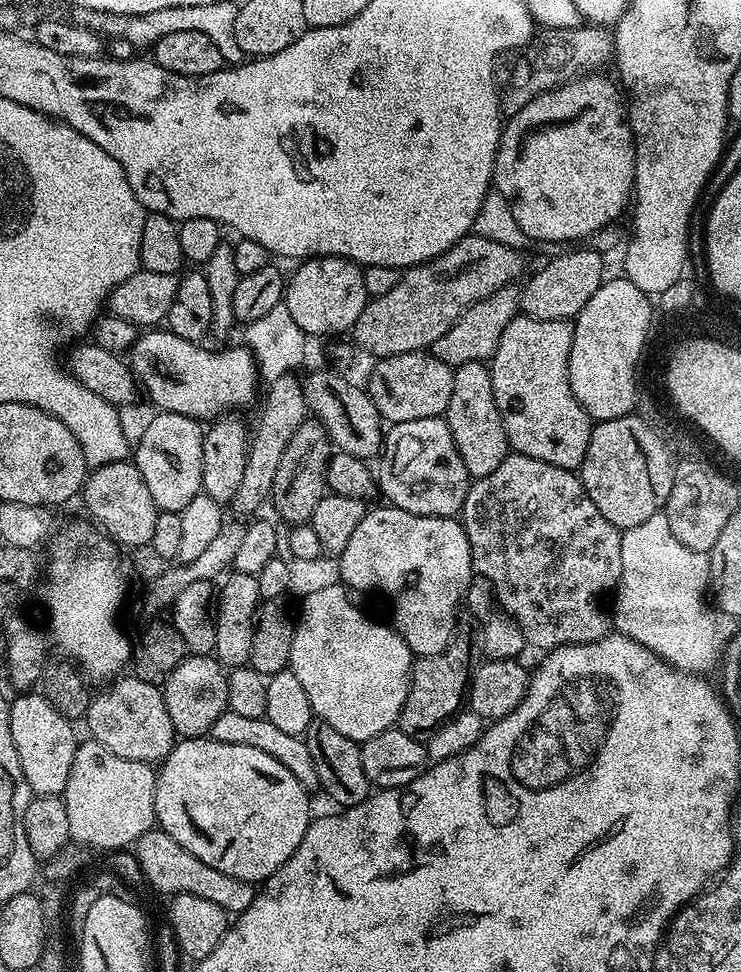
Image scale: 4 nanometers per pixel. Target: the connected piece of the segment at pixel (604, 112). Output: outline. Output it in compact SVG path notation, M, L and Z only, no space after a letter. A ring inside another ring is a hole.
M578 75L552 91L541 92L522 110L507 117L503 125L496 151L496 169L492 172L494 188L510 202L514 219L529 241L552 240L559 245L563 245L564 240L583 241L580 240L583 236L592 236L614 223L633 199L636 139L632 137L628 121L628 104L617 81L602 75Z

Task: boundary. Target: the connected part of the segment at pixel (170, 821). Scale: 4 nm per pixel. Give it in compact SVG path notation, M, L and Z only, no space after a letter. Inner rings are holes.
M211 738L181 739L159 765L154 810L159 831L170 834L182 850L190 850L206 866L214 866L230 878L263 882L298 850L310 823L308 796L309 789L300 785L282 762L274 762L270 754L262 754L254 746L234 746Z

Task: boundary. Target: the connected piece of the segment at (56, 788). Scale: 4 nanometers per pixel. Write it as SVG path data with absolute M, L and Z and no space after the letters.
M28 690L17 700L13 699L10 704L10 738L14 738L14 750L18 750L18 762L22 762L22 774L26 774L26 782L30 790L37 796L61 795L70 778L70 766L74 766L76 757L76 745L78 737L74 729L73 721L66 719L49 702L47 696L36 690Z

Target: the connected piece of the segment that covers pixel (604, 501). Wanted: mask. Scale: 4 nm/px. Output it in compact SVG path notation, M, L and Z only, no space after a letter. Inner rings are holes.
M629 414L613 420L601 420L593 427L590 446L586 446L586 454L580 463L578 475L586 494L590 494L590 502L594 502L598 510L602 510L606 522L623 530L630 526L639 526L646 522L646 518L654 518L654 514L663 512L670 498L670 486L674 482L674 466L657 443L656 436L641 422L640 416Z

